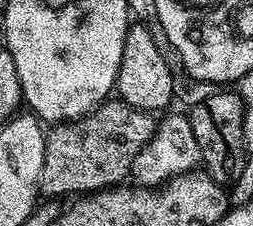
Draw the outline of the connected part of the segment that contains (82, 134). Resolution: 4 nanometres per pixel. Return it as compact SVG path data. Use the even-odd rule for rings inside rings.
M108 100L99 105L92 114L78 118L75 122L52 125L45 144L45 164L41 168L40 191L47 196L86 196L96 190L120 185L130 175L133 160L137 160L137 152L141 152L141 148L145 148L145 144L154 136L156 125L156 119L148 111L133 108L122 100Z

